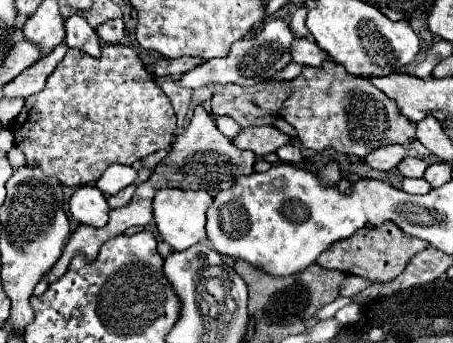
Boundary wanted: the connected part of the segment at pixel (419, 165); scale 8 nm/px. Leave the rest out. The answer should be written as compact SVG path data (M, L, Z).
M405 157L405 159L397 165L397 169L399 169L399 173L401 173L403 177L423 177L427 165L429 165L429 163L427 163L425 159Z

